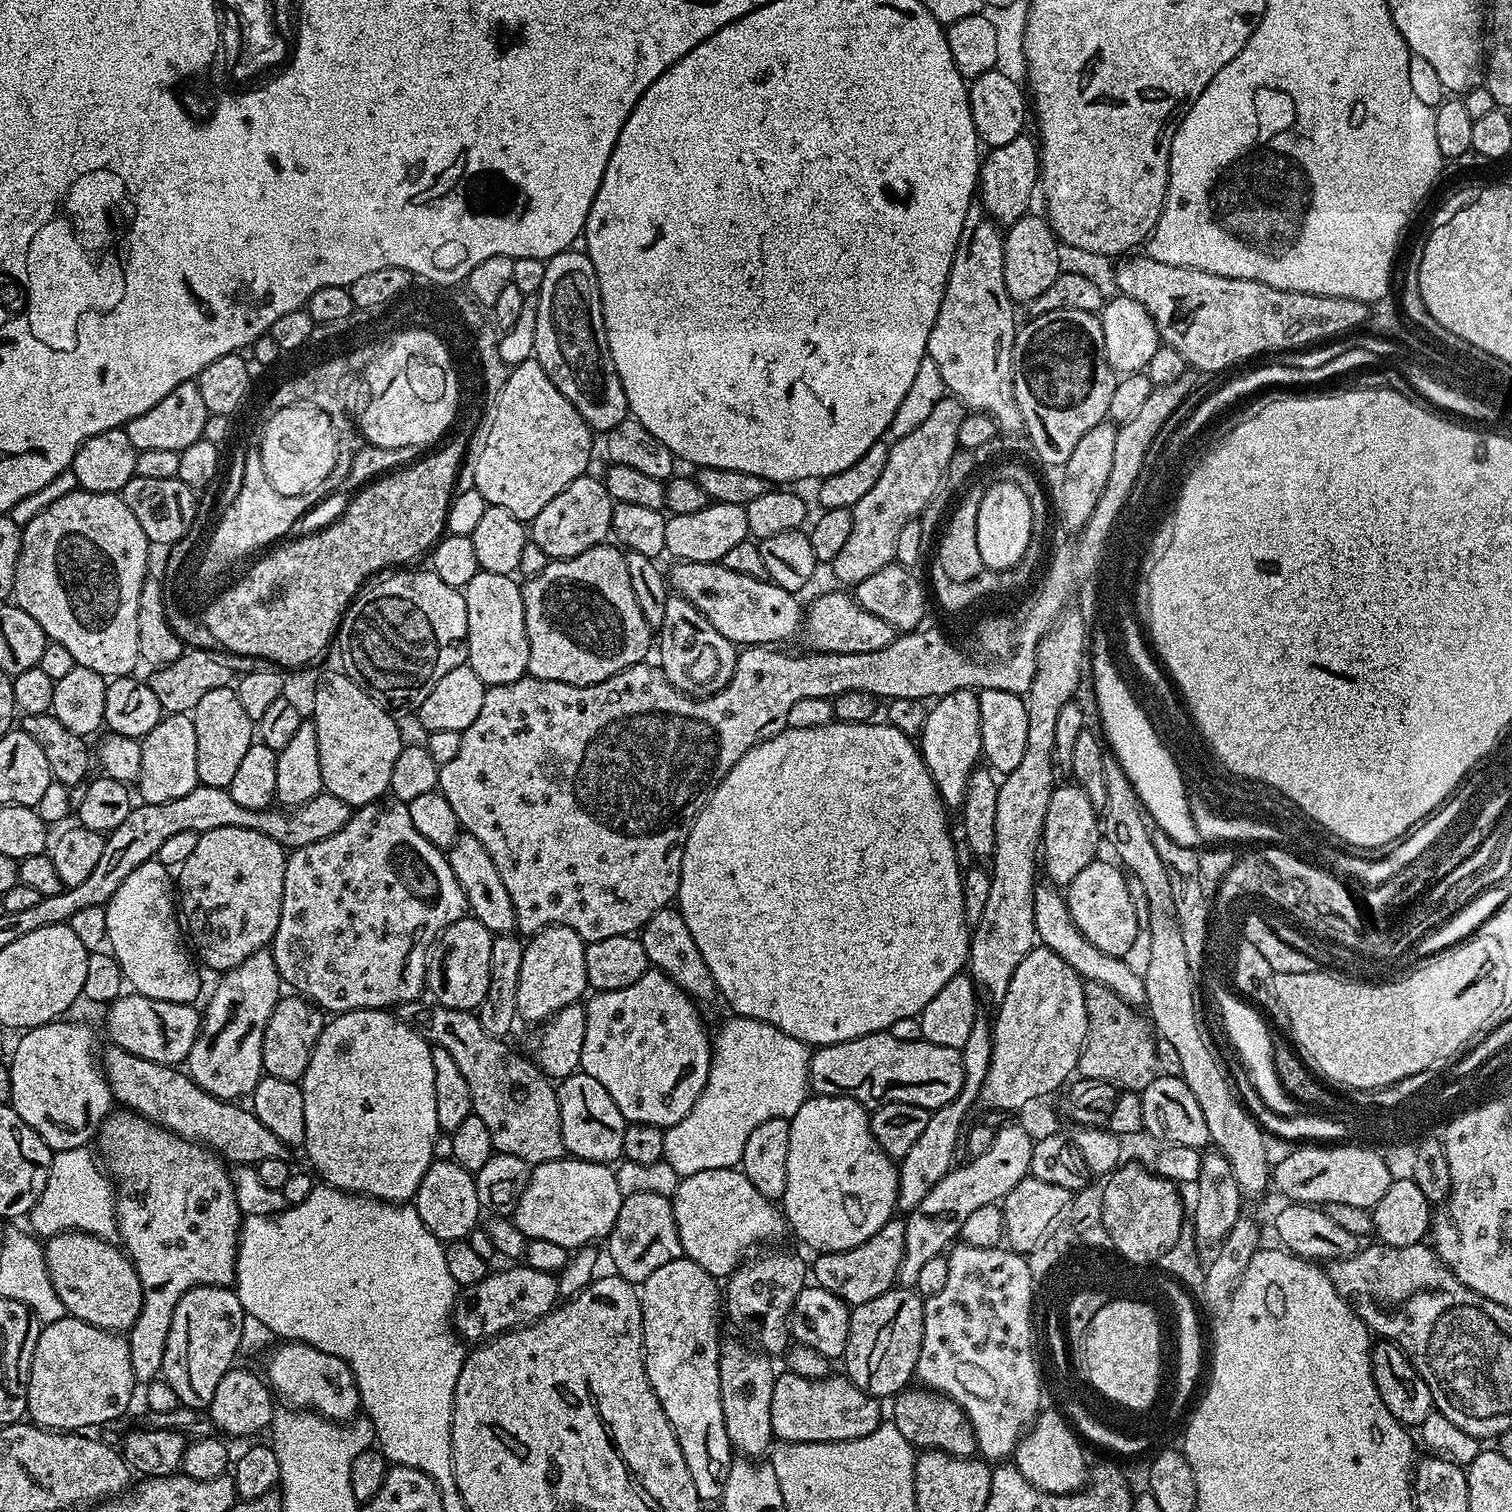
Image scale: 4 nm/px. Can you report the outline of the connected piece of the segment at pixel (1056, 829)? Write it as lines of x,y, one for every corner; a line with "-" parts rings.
1061,783
1052,789
1050,806
1046,806
1046,822
1042,841
1042,872
1043,875
1045,872
1048,875
1045,877
1057,886
1066,886
1074,882
1074,878
1078,878
1078,874
1082,874
1082,870
1086,870
1086,866
1090,866
1090,862
1097,859
1099,852
1096,851
1099,850
1100,844
1102,848
1102,820
1098,815
1098,809
1092,805
1090,798
1086,798
1079,784
1067,783
1064,785

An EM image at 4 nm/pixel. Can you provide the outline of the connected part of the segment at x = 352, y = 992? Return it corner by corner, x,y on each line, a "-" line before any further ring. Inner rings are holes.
381,798
371,804
359,805
352,816
338,830
338,834
330,834
330,838
322,838
322,842
310,842
301,848
293,848
286,856
286,878
282,886
282,914
278,918
278,930
274,934
270,951
274,958
274,966
278,966
278,974
285,985
288,984
293,993
312,1001
317,1008
328,1014
353,1012
363,1008
379,1008
392,1010
401,1004
419,1001
420,991
425,991
424,975
428,961
428,949
436,943
436,937
446,926
463,920
468,912
468,903
464,897
462,886
458,886
458,878
454,878
454,870
450,870
447,855
435,848
418,830
414,830
414,822
410,822
410,810
407,803
395,798

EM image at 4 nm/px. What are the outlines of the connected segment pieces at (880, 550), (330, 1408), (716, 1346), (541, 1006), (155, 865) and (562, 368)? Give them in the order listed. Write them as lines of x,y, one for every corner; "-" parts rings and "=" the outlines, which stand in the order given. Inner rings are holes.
955,398
940,400
938,406
934,406
934,411
927,416
926,422
922,422
922,426
918,426
911,434
906,434
906,438
895,441
889,447
886,466
882,469
878,483
851,508
850,534
842,545
838,558
834,558
830,565
830,571
842,583
848,584
844,586
855,586
858,582
862,582
862,578
870,578
870,574
875,574
877,570
882,570
882,566
895,561
898,534
908,522
919,517
924,511
926,502
930,502
934,490
938,490
938,482
942,482
942,474
946,474
946,466
950,466
950,458
958,450
958,429
962,427
965,415
966,409
959,400
=
299,1340
277,1343
267,1356
263,1375
268,1387
279,1399
280,1396
284,1399
285,1405
315,1412
317,1416
324,1416
333,1422
347,1422
361,1411
360,1391
354,1382
354,1374
342,1358
334,1358
334,1354
326,1354
=
681,1258
674,1262
666,1262
666,1266
654,1270
650,1278
646,1278
643,1284
639,1285
640,1305
642,1306
642,1334
644,1335
644,1365
646,1366
646,1378
678,1438
678,1446
682,1446
682,1458
686,1458
686,1470
690,1470
690,1478
694,1478
694,1490
698,1490
698,1498
701,1502
719,1502
722,1498
722,1490
726,1482
726,1474
730,1474
730,1466
734,1459
734,1449
730,1438
726,1434
726,1422
722,1418
722,1394
720,1393
720,1379
718,1378
718,1362
720,1361
720,1320
722,1324
722,1288
718,1285
717,1277
711,1276
698,1262
687,1258
=
561,924
543,928
525,943
516,1007
517,1017
521,1021
546,1021
568,1004
577,1003
589,991
585,947
586,942
581,936
=
153,858
138,866
138,870
130,870
130,874
126,874
126,882
114,890
104,913
107,947
122,966
127,985
137,995
179,1004
196,1002
202,980
196,973
197,965
182,935
178,904
174,899
174,876
165,864
=
569,250
567,252
560,252
556,256
551,256
546,262
546,278
542,278
542,286
536,296
536,301
538,302
538,318
536,319
536,329
534,330
534,359
540,363
542,370
546,370
550,382
554,382
554,386
558,386
558,390
562,390
562,394
566,394
566,398
570,398
574,410
578,410
578,414
582,414
582,418
587,422
593,433
607,434
614,426
618,426
618,422
629,419
630,413
628,411
628,403
626,402
626,390
622,390
622,382
618,378
618,370
614,370
614,358
610,358
610,346
606,342
598,274
594,270
594,262
590,262
587,251
576,251
577,250

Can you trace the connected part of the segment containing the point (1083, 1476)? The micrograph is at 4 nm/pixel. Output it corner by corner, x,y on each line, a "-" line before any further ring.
1044,1410
1018,1442
1014,1453
1014,1463
1022,1474
1022,1478
1038,1486
1038,1490
1059,1496
1079,1492
1085,1487
1090,1476
1090,1464
1084,1461
1083,1447
1085,1448
1085,1445
1081,1437
1074,1431
1063,1411

